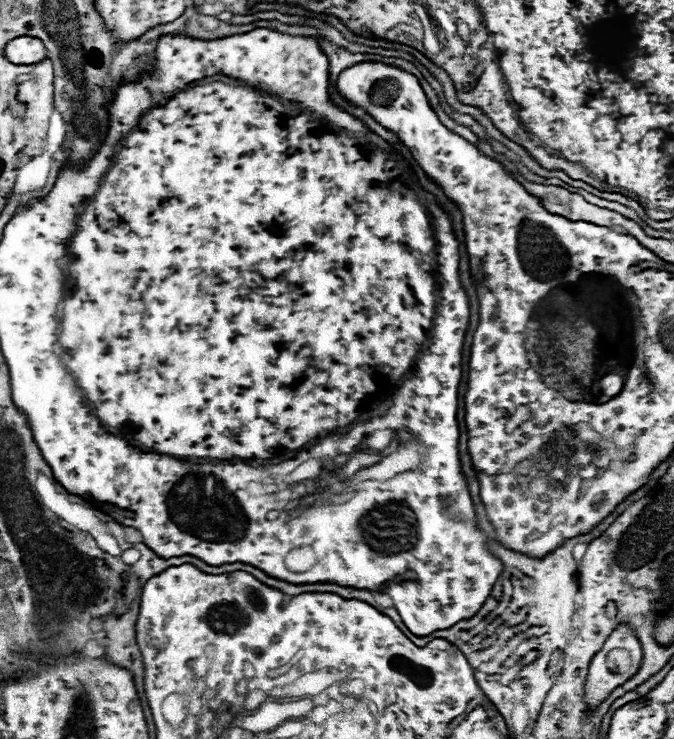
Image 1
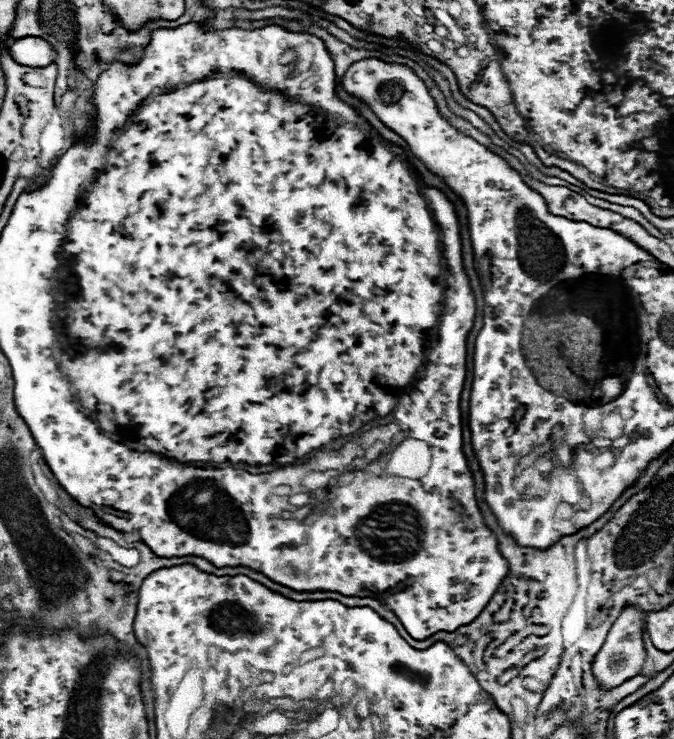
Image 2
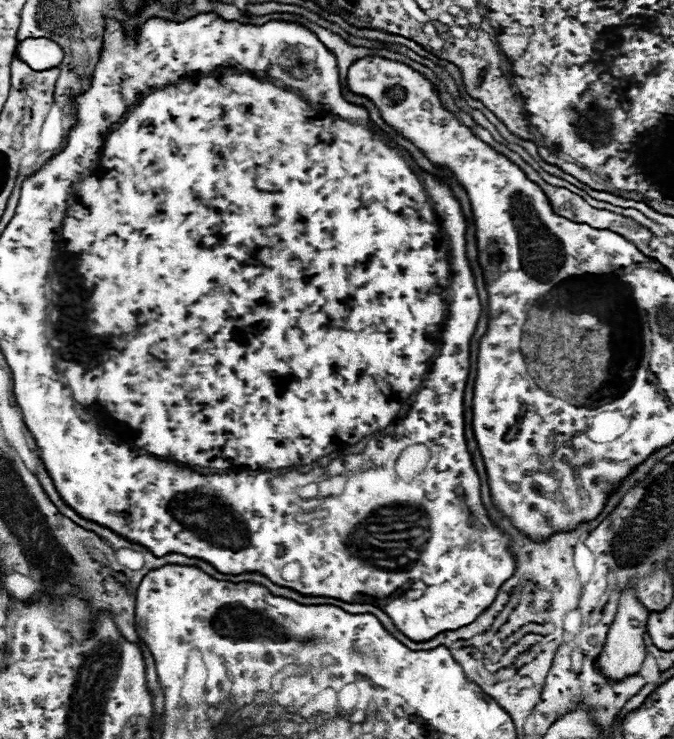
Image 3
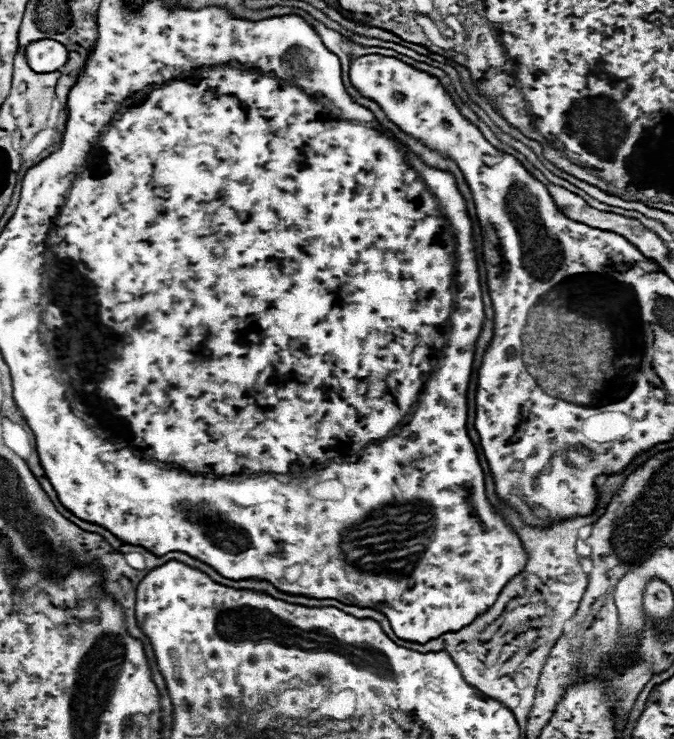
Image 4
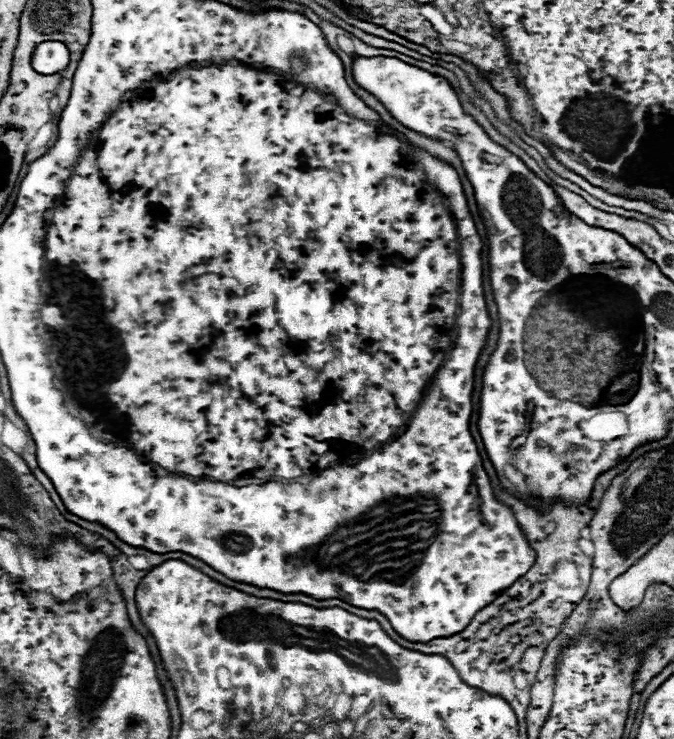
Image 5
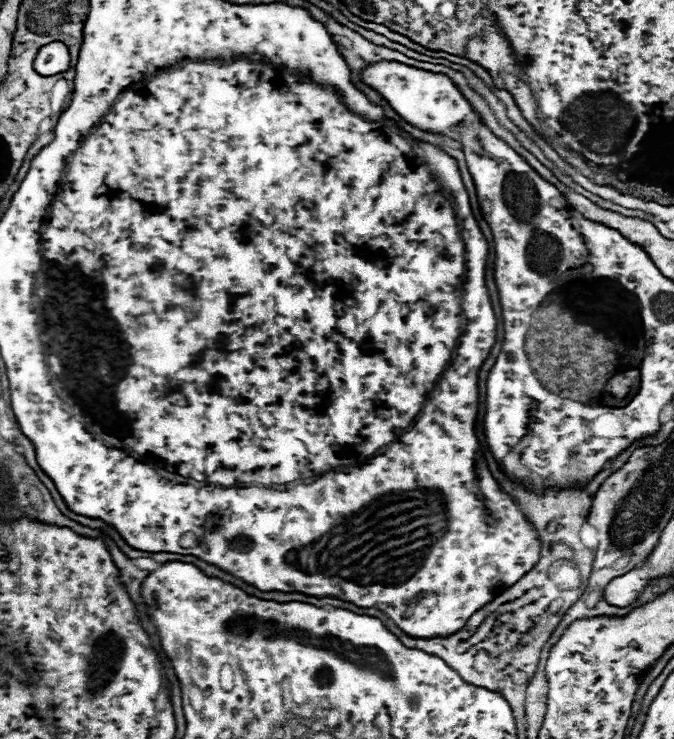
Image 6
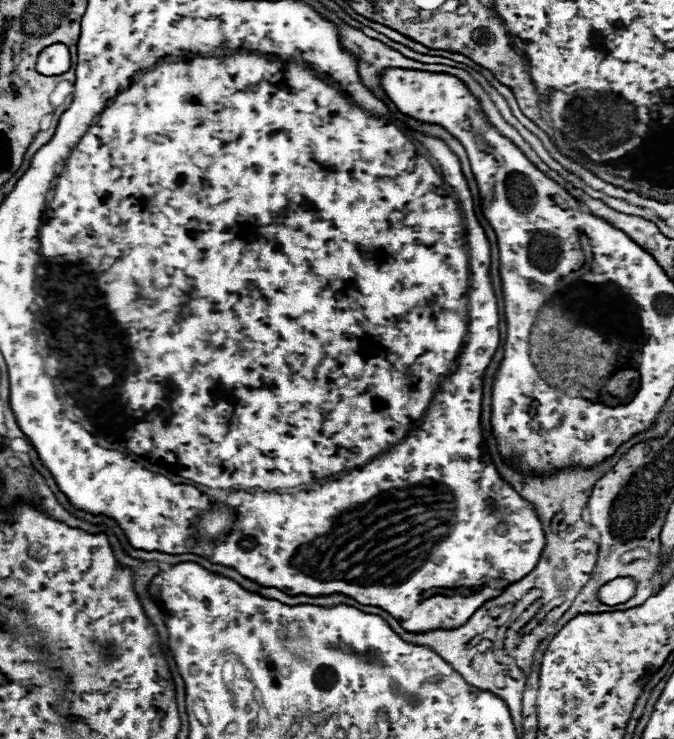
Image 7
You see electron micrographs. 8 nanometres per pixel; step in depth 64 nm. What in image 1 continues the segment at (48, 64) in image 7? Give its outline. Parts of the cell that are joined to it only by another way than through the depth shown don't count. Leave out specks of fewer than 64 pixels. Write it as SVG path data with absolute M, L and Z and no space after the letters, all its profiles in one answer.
M20 36L4 46L4 56L12 60L12 64L36 64L46 58L46 50L38 38Z

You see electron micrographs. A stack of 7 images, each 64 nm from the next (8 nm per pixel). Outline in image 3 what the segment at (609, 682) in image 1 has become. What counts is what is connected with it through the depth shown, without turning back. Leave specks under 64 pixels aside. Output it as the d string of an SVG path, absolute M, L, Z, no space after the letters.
M626 586L624 592L622 592L622 598L620 598L620 608L618 608L616 620L612 622L612 628L608 632L608 638L606 638L606 644L604 644L598 660L596 660L596 668L606 678L620 682L626 676L638 674L638 670L640 670L640 666L644 662L644 656L646 656L646 648L644 648L644 642L642 642L646 622L648 620L644 620L644 606L634 596L634 590L630 586Z

